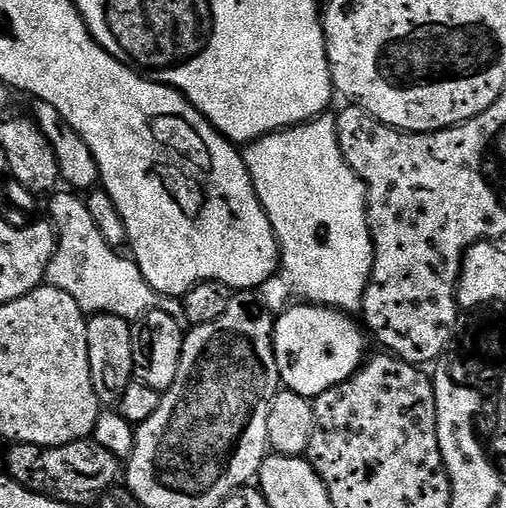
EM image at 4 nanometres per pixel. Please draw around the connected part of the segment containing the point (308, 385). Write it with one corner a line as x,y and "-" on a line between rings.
292,303
277,316
275,357
282,387
286,391
296,392
308,398
325,394
325,390
345,382
363,367
365,357
368,355
366,339
368,340
368,337
361,327
360,321
352,318
346,312
340,312
337,308
326,308
324,304

